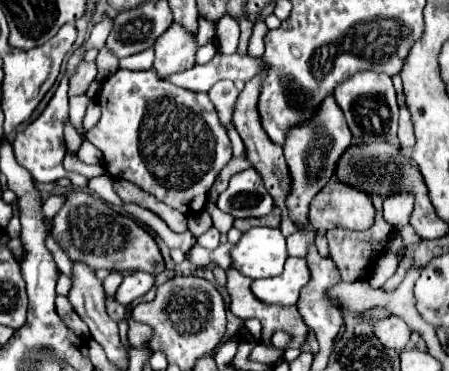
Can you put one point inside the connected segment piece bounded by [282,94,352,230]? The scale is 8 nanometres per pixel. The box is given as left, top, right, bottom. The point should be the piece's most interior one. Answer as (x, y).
(312, 149)

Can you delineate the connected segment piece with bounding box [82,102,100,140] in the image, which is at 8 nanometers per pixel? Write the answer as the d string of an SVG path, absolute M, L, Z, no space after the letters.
M90 102L88 104L88 110L86 110L86 116L84 116L84 122L82 122L82 138L86 140L86 132L98 122L98 118L100 118L100 108L98 108L98 104L96 102Z

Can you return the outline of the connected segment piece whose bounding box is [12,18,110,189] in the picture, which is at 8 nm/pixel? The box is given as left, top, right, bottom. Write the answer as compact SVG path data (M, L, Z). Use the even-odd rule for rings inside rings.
M104 18L102 22L98 22L98 24L92 28L90 38L88 38L80 48L76 48L76 50L72 52L72 56L70 56L70 60L68 60L68 64L66 64L66 74L62 76L62 80L60 80L60 84L58 84L58 88L56 88L56 94L52 96L50 104L46 106L46 110L44 110L34 122L30 122L24 130L20 130L20 132L16 134L16 138L14 138L14 142L12 142L16 162L18 162L20 166L24 166L24 168L32 174L32 178L38 180L38 182L54 182L54 180L58 180L58 178L69 178L74 186L81 189L85 189L88 186L88 179L85 176L66 172L66 170L62 168L62 158L64 158L64 152L66 152L66 144L64 144L62 132L64 132L64 120L68 118L68 80L70 80L70 76L74 76L74 68L82 62L86 50L92 50L92 48L102 50L102 48L104 48L104 42L106 42L108 30L110 30L108 26L110 26L110 18Z

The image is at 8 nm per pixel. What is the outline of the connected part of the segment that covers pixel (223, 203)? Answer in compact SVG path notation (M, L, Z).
M250 168L230 178L230 184L220 194L216 206L234 218L262 218L272 212L274 202L264 188L260 174Z

